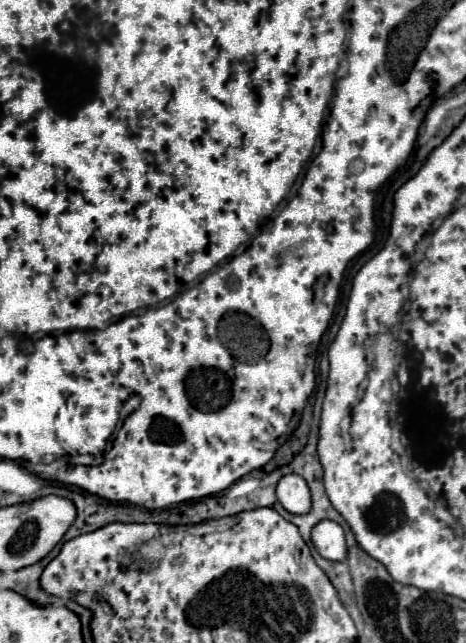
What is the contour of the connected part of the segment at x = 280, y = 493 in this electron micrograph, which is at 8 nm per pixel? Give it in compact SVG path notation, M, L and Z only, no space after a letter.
M295 473L283 475L279 479L279 483L277 483L277 499L289 513L303 515L303 513L307 513L311 509L309 487L307 487L305 479L301 475L295 475Z

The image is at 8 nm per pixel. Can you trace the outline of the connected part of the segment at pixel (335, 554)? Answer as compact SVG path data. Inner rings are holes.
M325 519L325 521L317 523L317 527L313 527L311 541L321 557L325 557L329 561L345 561L345 557L347 557L345 533L343 533L341 525L337 525L335 521Z

